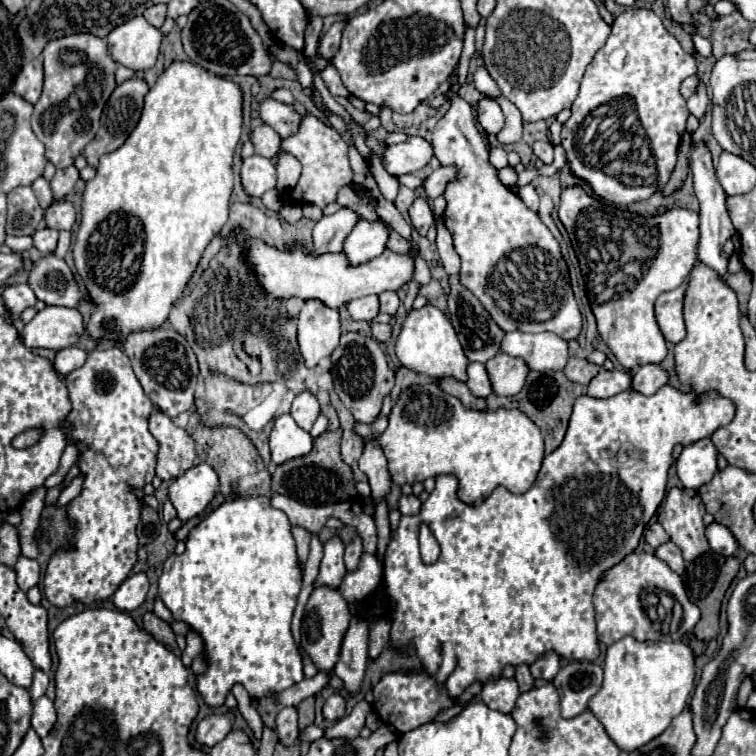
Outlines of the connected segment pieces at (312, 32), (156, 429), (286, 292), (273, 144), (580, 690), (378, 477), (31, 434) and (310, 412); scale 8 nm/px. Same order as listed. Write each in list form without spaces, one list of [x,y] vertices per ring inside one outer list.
[[[312,17],[310,23],[308,23],[308,29],[306,29],[306,49],[304,49],[306,57],[314,57],[316,55],[320,33],[322,33],[322,19],[320,17]]]
[[[158,409],[150,415],[150,433],[160,443],[156,475],[162,481],[172,481],[194,465],[196,451],[192,437]]]
[[[250,239],[246,243],[246,249],[248,249],[246,261],[270,297],[282,297],[282,299],[300,297],[304,301],[320,299],[322,303],[334,309],[356,297],[380,295],[384,291],[398,291],[402,285],[406,285],[412,279],[414,259],[418,257],[418,247],[414,243],[408,255],[400,255],[390,249],[384,249],[380,257],[360,267],[348,267],[346,257],[342,253],[336,255],[328,253],[322,257],[308,255],[302,251],[302,245],[296,245],[292,251],[288,251],[288,249],[270,247],[258,239]]]
[[[260,125],[260,127],[252,129],[250,141],[254,145],[254,153],[270,159],[270,157],[276,157],[282,139],[278,137],[278,133],[270,125]]]
[[[572,661],[564,665],[552,681],[560,695],[560,709],[564,719],[572,719],[586,711],[592,695],[602,685],[602,667],[592,661]]]
[[[376,437],[366,439],[364,453],[360,457],[360,469],[368,475],[374,501],[384,499],[384,495],[390,491],[390,473],[388,473],[388,467],[386,467],[384,451],[382,451]]]
[[[28,429],[28,431],[22,431],[20,435],[16,435],[16,437],[12,439],[12,447],[16,447],[16,449],[28,449],[28,447],[36,445],[42,435],[44,435],[42,429]]]
[[[304,391],[304,393],[296,395],[296,399],[292,401],[290,415],[296,421],[296,425],[302,427],[304,431],[312,429],[318,413],[320,413],[320,405],[318,405],[316,397],[310,391]]]

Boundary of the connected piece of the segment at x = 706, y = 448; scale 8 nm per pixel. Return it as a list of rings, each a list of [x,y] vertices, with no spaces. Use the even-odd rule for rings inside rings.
[[[708,437],[686,445],[676,459],[676,471],[682,485],[688,489],[700,489],[706,485],[718,469],[716,453],[718,451]]]

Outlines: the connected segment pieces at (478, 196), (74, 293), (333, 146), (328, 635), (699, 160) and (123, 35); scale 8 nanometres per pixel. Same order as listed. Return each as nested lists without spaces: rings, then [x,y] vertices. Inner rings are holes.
[[[452,97],[448,111],[442,115],[432,131],[432,147],[442,165],[458,167],[458,179],[450,183],[444,193],[448,201],[444,225],[452,233],[456,253],[462,259],[458,275],[460,285],[476,295],[476,299],[484,305],[484,309],[502,331],[550,331],[564,341],[578,339],[582,329],[582,315],[570,287],[568,265],[560,253],[560,245],[550,229],[540,221],[538,213],[530,211],[516,193],[512,193],[506,185],[498,181],[496,169],[488,161],[488,149],[484,147],[482,133],[472,119],[472,109],[468,101],[464,101],[462,97]]]
[[[46,255],[32,263],[28,285],[32,287],[36,299],[44,301],[46,305],[76,307],[80,301],[80,289],[72,271],[64,259],[56,255]]]
[[[300,109],[300,127],[294,135],[282,141],[284,149],[290,151],[300,163],[302,163],[302,175],[298,183],[288,189],[288,201],[290,203],[310,203],[324,209],[328,203],[334,203],[338,197],[338,191],[346,185],[352,185],[352,167],[348,161],[348,143],[342,139],[342,135],[330,127],[326,127],[320,119],[310,115],[308,111],[302,113]]]
[[[318,587],[312,591],[304,617],[302,617],[302,629],[300,629],[300,643],[304,653],[312,659],[312,663],[318,667],[318,671],[332,671],[336,665],[336,659],[340,655],[340,643],[344,639],[344,631],[348,629],[348,623],[352,619],[352,613],[348,609],[348,603],[340,595],[338,589],[330,587]]]
[[[704,143],[696,145],[690,153],[690,165],[692,165],[692,173],[694,173],[694,191],[696,197],[700,201],[700,243],[698,243],[698,261],[704,263],[706,267],[710,267],[712,271],[716,271],[720,275],[720,279],[728,277],[728,259],[730,255],[724,253],[722,245],[726,243],[726,239],[730,239],[736,229],[730,221],[728,209],[726,209],[726,193],[722,189],[722,185],[716,179],[714,173],[714,165],[712,165],[712,155],[708,151],[708,147]]]
[[[134,17],[116,27],[108,37],[108,51],[118,65],[134,71],[154,67],[160,53],[162,33],[152,27],[144,17]]]

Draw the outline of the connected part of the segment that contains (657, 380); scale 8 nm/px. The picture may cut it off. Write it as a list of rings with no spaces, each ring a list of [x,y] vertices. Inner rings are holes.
[[[642,365],[638,371],[632,371],[632,387],[642,395],[652,395],[668,383],[668,373],[660,365]]]

